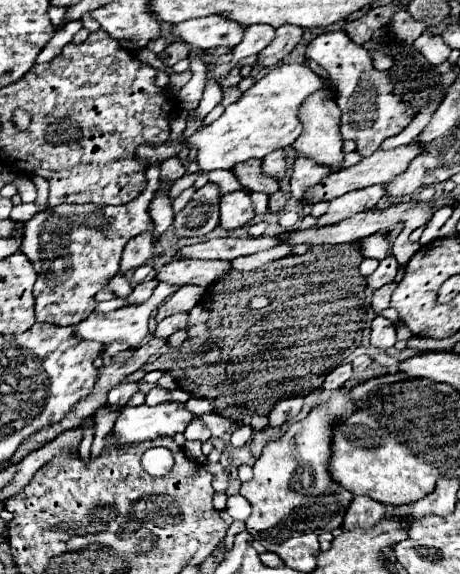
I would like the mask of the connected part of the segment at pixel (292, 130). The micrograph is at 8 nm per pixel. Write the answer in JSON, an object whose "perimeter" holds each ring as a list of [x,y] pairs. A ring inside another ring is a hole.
{"perimeter":[[[285,64],[285,66],[273,68],[255,86],[243,92],[239,102],[227,106],[221,118],[217,118],[217,122],[201,126],[187,138],[179,136],[163,144],[143,144],[137,148],[135,156],[145,166],[161,164],[173,156],[179,156],[185,142],[187,148],[197,150],[197,164],[203,174],[219,168],[231,170],[235,164],[247,162],[251,158],[261,160],[269,152],[287,148],[297,140],[297,136],[301,134],[301,122],[297,118],[297,110],[303,98],[317,92],[321,86],[325,86],[325,80],[321,80],[309,66]]]}

